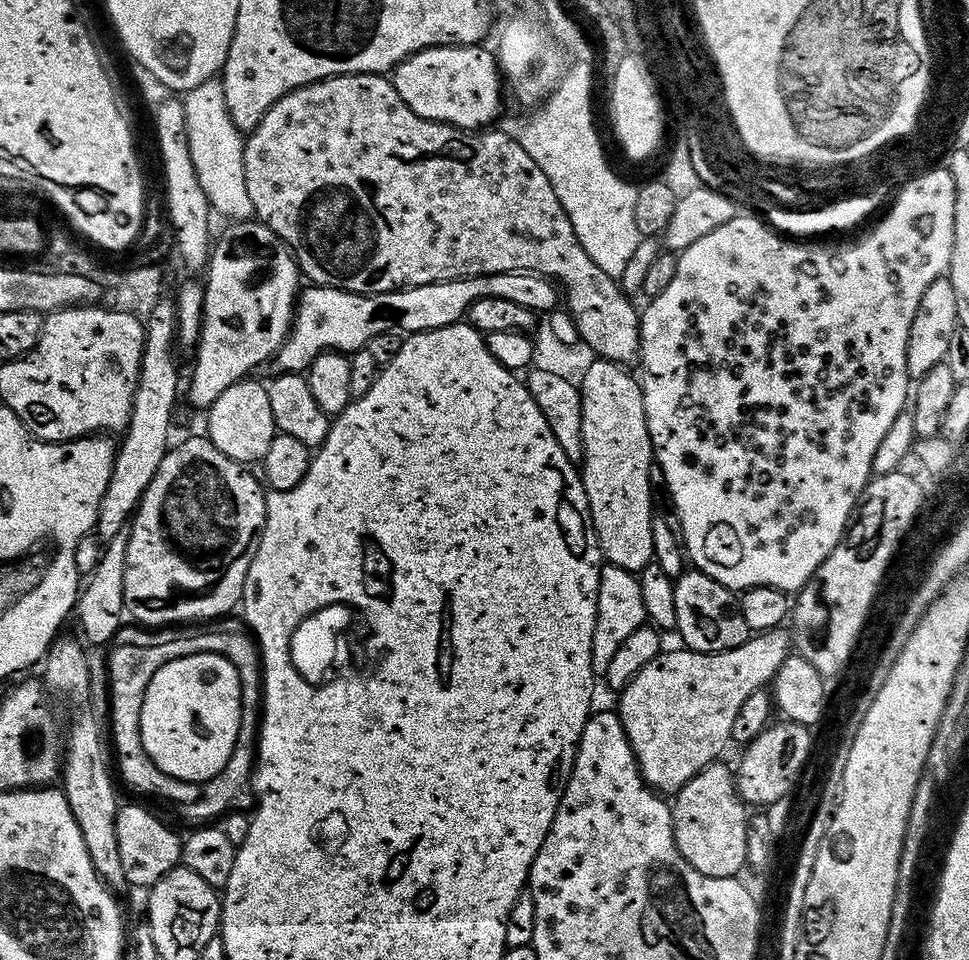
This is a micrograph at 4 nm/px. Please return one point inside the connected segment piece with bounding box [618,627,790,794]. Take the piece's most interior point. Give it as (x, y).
(678, 712)

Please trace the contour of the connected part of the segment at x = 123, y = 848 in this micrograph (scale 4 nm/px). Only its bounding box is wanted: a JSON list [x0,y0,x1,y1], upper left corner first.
[116,803,181,889]

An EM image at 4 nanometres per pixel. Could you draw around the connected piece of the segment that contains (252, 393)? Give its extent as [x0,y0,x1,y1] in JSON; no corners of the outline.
[206,378,276,466]

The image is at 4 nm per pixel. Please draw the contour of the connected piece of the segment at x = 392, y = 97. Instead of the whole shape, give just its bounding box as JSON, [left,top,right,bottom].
[244,72,641,365]

